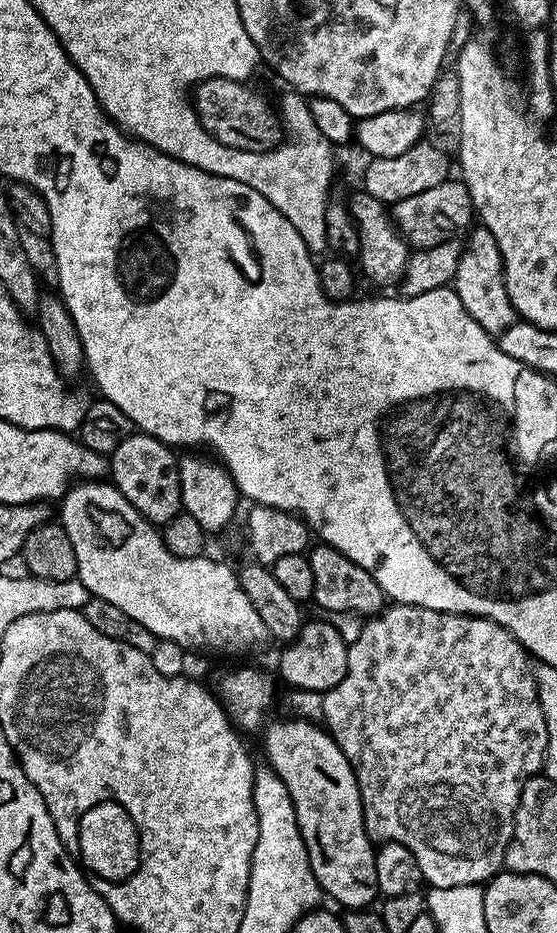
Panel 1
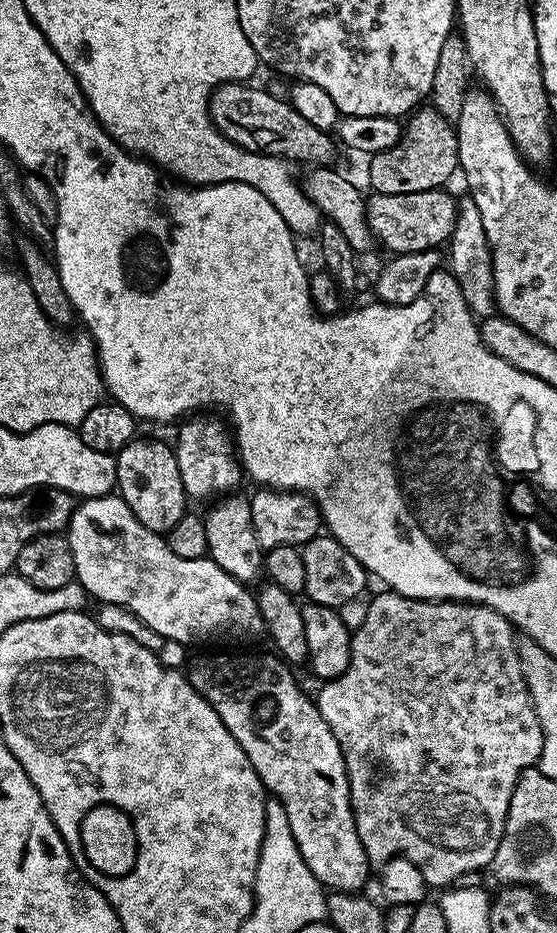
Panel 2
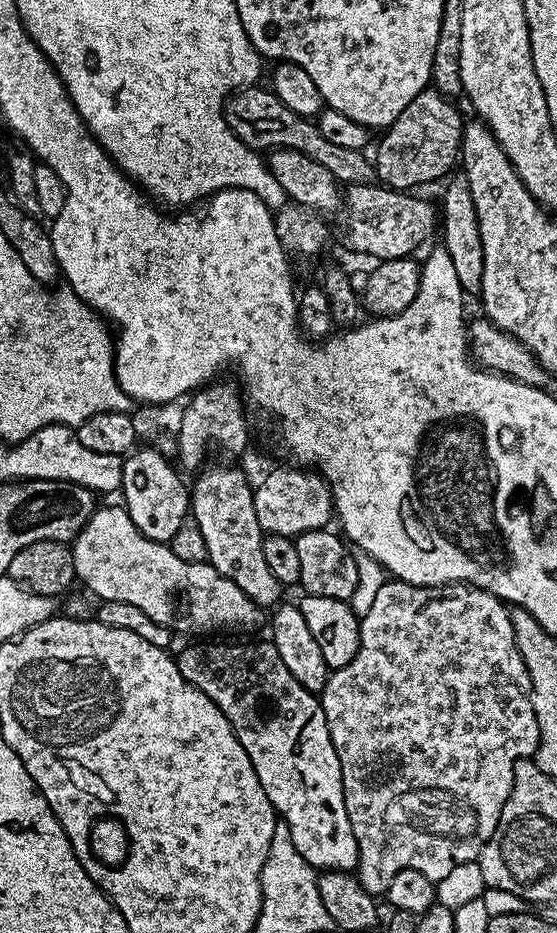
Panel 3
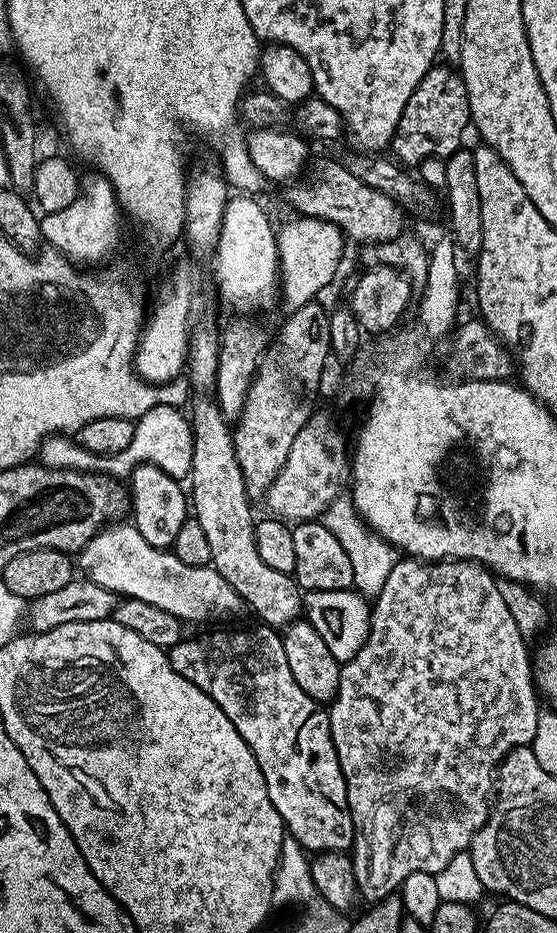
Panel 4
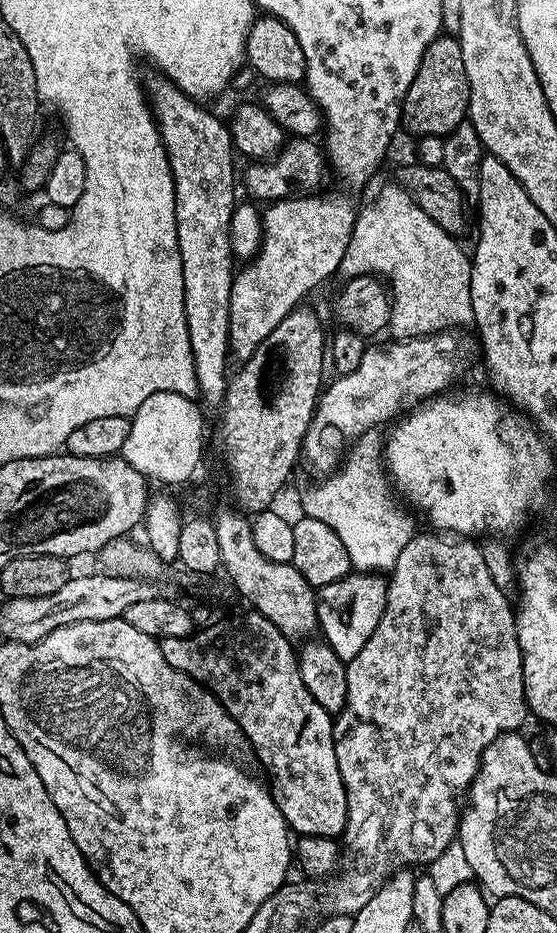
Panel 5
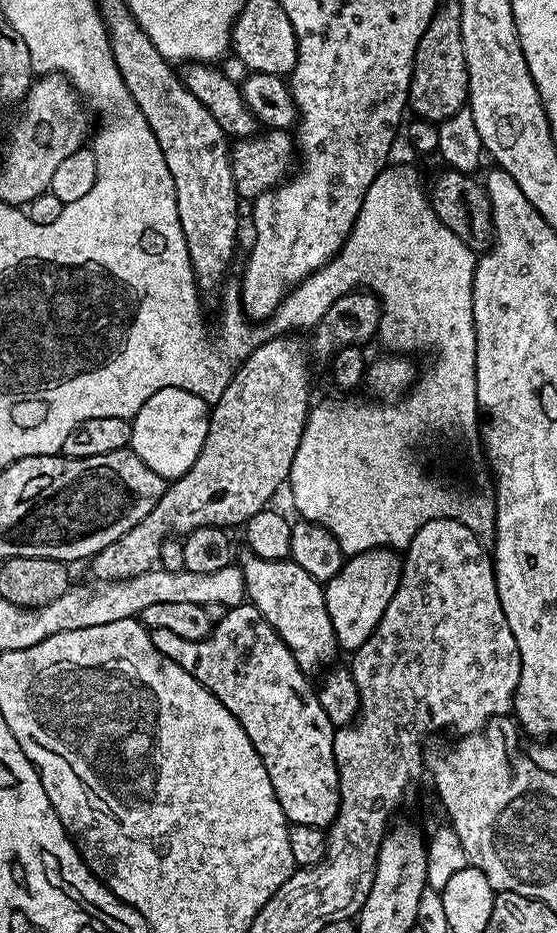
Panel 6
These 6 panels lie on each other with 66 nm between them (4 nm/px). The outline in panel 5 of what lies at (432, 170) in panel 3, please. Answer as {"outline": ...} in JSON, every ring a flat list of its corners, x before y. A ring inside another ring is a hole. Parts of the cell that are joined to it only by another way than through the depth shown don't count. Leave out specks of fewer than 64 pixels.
{"outline":[[441,34,430,42,402,109,403,131,413,132,413,137,440,136,452,133,467,119,469,108,470,86,466,77,466,68,462,61,462,46,459,39,452,34]]}

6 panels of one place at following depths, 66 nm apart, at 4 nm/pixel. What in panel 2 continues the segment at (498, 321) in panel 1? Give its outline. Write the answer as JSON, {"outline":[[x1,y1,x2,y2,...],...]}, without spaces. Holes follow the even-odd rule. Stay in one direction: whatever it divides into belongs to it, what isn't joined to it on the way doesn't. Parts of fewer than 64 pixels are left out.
{"outline":[[464,194,458,200,457,222,453,234,446,243,446,268,458,282,458,290,462,290,462,298,466,298,466,306,473,317,483,318,497,315,496,295,494,294,494,266,490,242,486,238,486,230,482,226,482,214,478,206,474,206,471,195]]}

